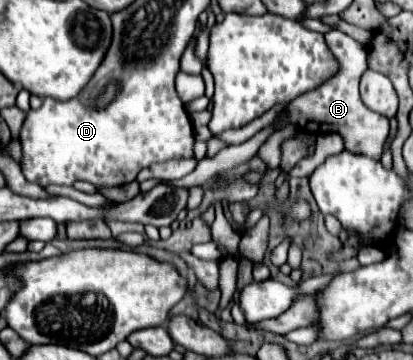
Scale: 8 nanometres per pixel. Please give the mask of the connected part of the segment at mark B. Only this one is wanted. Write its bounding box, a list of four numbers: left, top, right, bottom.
[275,30,389,160]

